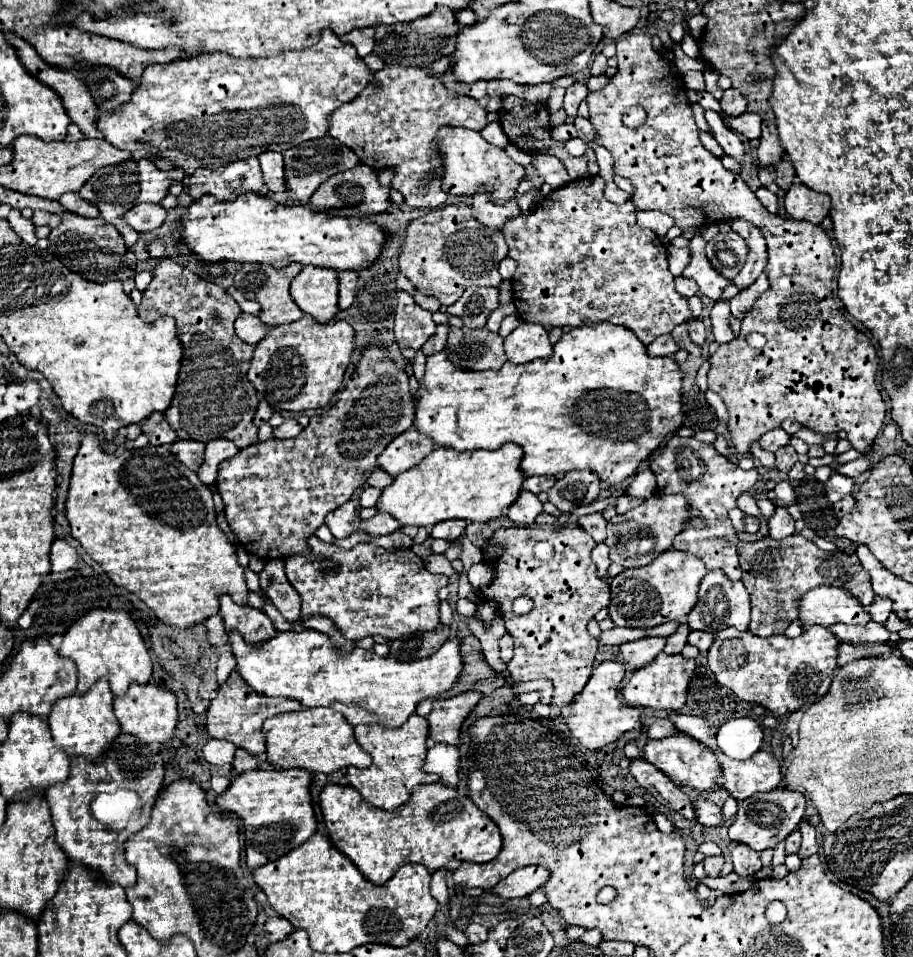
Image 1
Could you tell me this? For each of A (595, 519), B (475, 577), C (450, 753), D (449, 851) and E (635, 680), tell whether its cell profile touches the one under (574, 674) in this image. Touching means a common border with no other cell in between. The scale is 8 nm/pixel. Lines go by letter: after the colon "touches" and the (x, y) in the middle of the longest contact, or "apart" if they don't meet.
A: touches (587, 532)
B: touches (493, 574)
C: apart
D: apart
E: apart

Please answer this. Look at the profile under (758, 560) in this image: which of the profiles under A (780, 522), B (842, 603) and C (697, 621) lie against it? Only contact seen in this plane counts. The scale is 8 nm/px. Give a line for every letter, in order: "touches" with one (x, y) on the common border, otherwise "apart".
A: touches (780, 539)
B: touches (830, 585)
C: touches (749, 602)

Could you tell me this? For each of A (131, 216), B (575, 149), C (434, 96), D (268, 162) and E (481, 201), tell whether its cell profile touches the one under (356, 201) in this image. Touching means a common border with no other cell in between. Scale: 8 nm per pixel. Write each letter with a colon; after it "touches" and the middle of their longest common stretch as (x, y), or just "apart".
A: apart
B: apart
C: touches (369, 166)
D: apart
E: apart

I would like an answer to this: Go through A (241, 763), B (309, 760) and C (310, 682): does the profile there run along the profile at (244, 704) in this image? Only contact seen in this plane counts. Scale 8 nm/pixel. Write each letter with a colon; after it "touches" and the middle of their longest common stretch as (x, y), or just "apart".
A: touches (249, 752)
B: touches (272, 717)
C: touches (265, 694)

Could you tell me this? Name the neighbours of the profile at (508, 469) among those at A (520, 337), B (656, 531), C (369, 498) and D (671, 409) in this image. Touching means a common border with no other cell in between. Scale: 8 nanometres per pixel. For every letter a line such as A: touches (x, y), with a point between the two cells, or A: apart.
A: apart
B: apart
C: touches (379, 497)
D: touches (490, 449)

